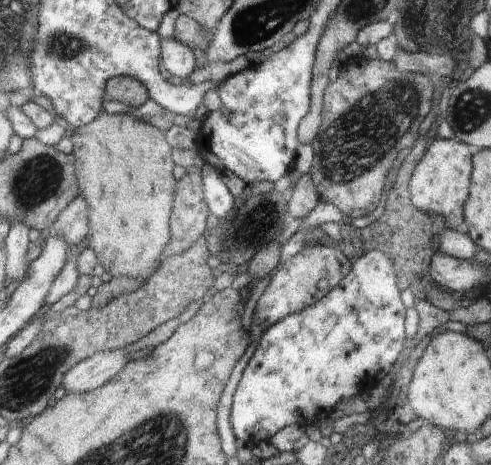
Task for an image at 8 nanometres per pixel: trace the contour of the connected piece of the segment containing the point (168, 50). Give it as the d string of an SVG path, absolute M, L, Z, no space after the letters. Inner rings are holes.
M175 37L164 39L163 61L172 75L181 77L184 81L199 69L194 49L179 42Z

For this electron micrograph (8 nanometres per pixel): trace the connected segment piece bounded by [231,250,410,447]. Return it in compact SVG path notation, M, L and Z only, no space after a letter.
M372 250L364 256L360 256L356 262L351 264L350 272L344 276L344 279L331 292L328 292L324 298L318 300L315 304L304 308L301 312L290 314L284 320L280 320L277 324L270 326L263 332L258 339L256 351L252 354L250 362L242 374L242 379L233 397L233 412L231 414L231 424L233 426L234 435L238 441L245 443L246 446L256 446L260 441L268 441L274 434L282 431L286 426L297 425L304 428L314 427L315 423L324 419L335 406L340 402L344 402L346 398L354 398L360 392L370 392L372 388L378 386L378 382L382 382L383 378L390 378L390 374L394 374L394 370L399 366L398 362L401 358L402 350L406 350L406 318L410 318L410 306L406 306L406 298L402 298L402 290L398 288L398 278L396 278L396 270L394 270L394 258L390 260L378 252Z

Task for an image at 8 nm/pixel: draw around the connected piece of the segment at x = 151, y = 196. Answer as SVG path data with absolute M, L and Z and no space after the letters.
M102 112L100 118L95 122L76 128L70 139L74 145L73 153L77 157L77 178L81 186L81 197L90 202L88 244L96 252L98 261L105 266L106 271L113 277L133 277L142 279L145 283L148 282L161 268L161 265L166 260L165 253L169 249L169 245L173 242L172 218L175 202L177 201L177 183L179 181L174 176L174 166L176 164L174 164L174 158L172 158L173 146L168 140L166 132L160 130L160 128L155 128L152 124L138 120L129 114L108 114Z

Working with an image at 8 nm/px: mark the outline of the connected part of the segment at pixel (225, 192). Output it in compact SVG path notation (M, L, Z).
M206 163L204 170L206 173L205 196L209 208L211 209L211 214L217 218L226 220L235 210L234 194L232 194L230 188L226 186L226 182L222 180L218 167Z

